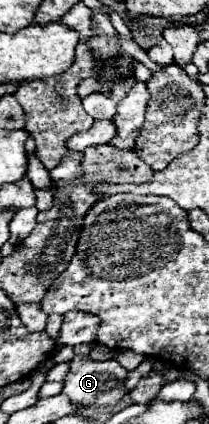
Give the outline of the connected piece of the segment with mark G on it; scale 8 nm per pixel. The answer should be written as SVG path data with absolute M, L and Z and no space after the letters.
M76 355L64 383L64 395L78 407L114 405L124 397L128 371L118 361L94 361L90 355Z

